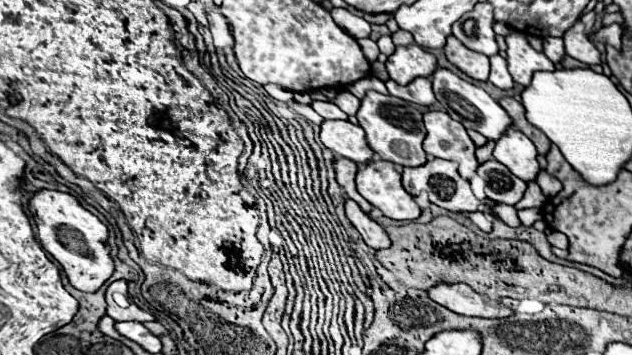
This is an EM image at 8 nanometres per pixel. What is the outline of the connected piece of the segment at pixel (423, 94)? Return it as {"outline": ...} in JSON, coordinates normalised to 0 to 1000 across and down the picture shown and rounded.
{"outline":[[[661,217],[646,239],[630,239],[627,228],[614,223],[611,245],[614,245],[617,268],[642,279],[642,285],[652,285],[652,290],[661,290],[661,296],[684,296],[690,285],[687,262],[684,262],[680,217]]]}

